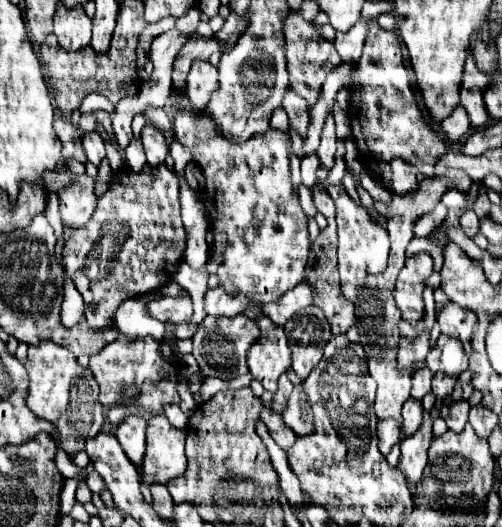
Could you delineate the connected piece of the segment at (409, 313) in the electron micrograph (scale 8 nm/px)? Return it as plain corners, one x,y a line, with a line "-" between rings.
417,253
405,261
397,277
393,291
395,303
401,309
405,321
415,325
423,317
423,289
425,279
433,273
433,257
429,253

